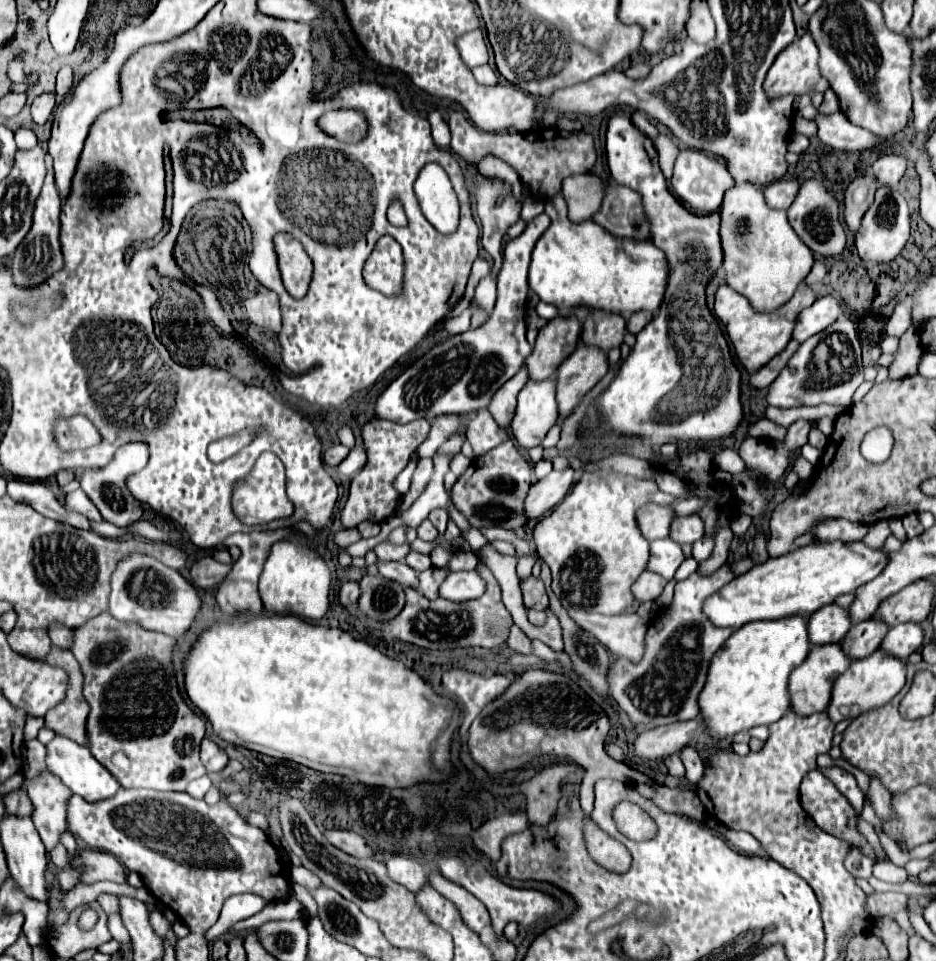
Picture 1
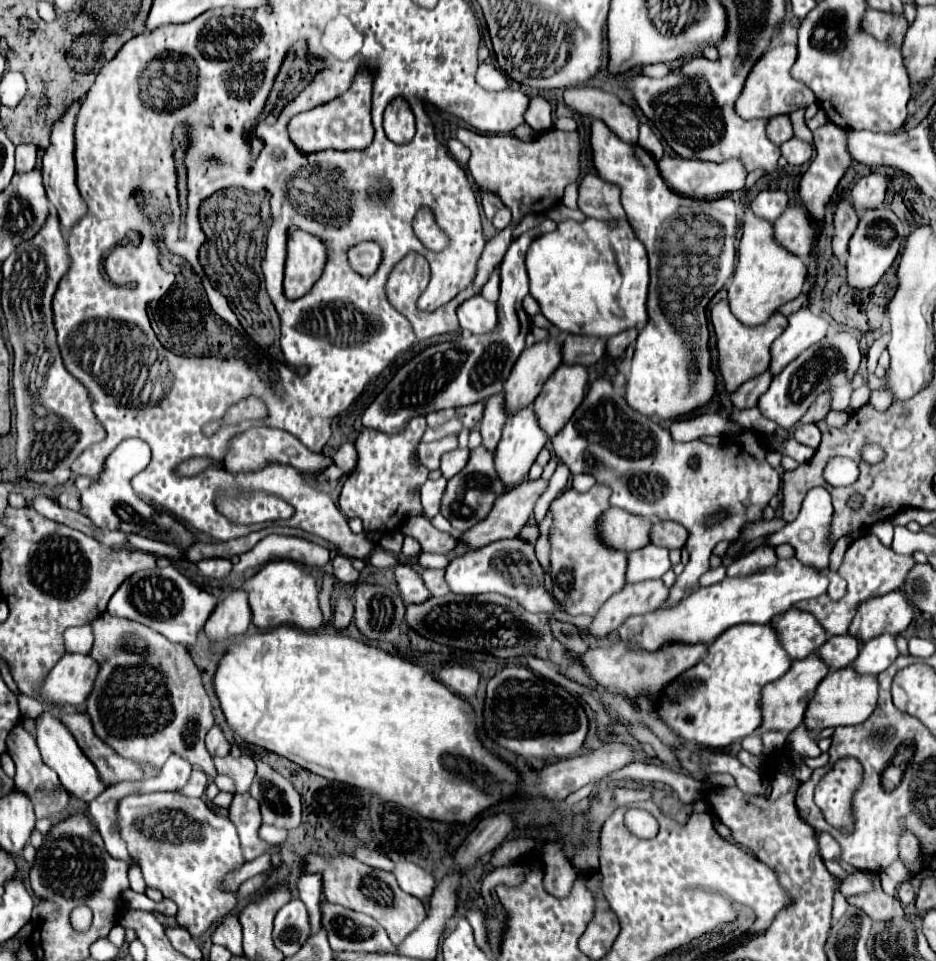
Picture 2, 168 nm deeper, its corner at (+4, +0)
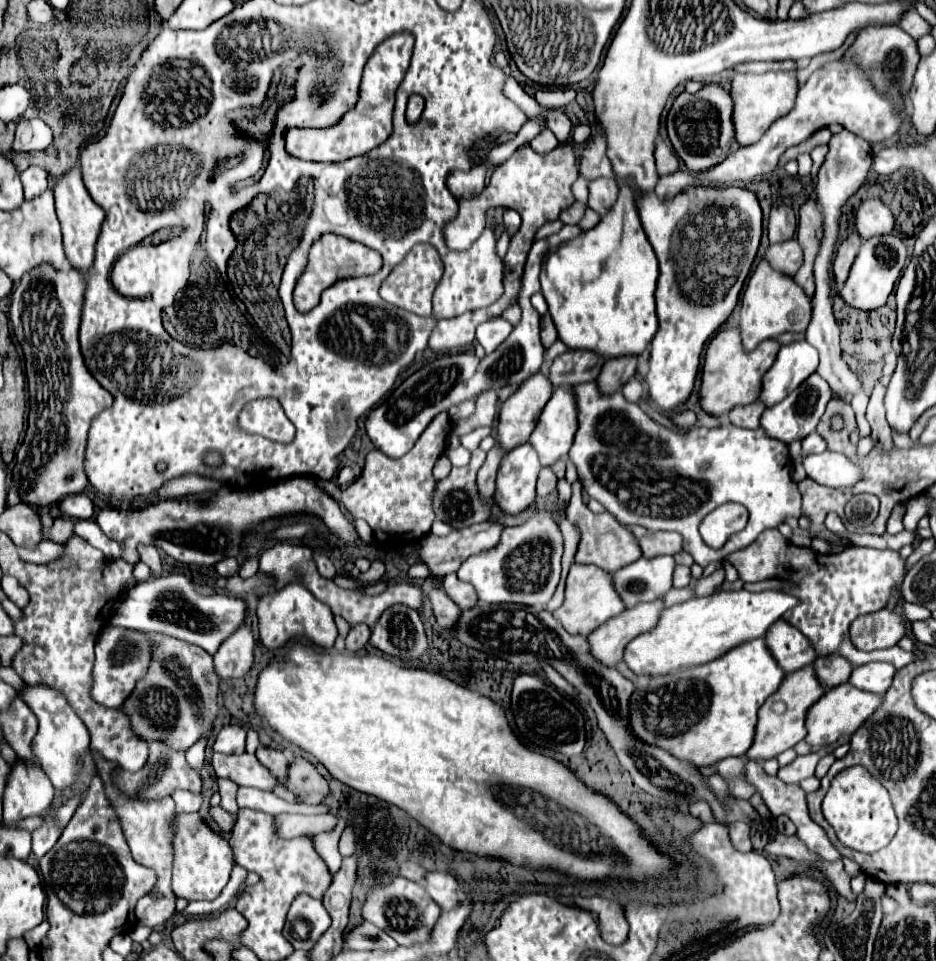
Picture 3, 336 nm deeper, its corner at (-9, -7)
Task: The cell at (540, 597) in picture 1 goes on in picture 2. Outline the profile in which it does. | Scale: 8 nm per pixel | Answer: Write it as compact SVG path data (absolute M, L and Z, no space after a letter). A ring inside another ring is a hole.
M518 538L498 540L484 548L470 550L462 556L452 558L452 562L446 568L446 582L450 586L450 592L454 594L472 596L472 594L484 594L484 592L498 592L502 596L516 598L518 604L530 612L548 612L548 614L562 612L562 606L544 588L542 566L534 556L534 546ZM496 566L500 566L500 570Z

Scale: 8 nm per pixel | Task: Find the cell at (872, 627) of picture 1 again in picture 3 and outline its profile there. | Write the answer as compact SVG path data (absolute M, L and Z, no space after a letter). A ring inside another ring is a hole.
M827 655L827 657L817 657L813 661L813 669L815 669L815 675L819 677L819 681L823 681L823 685L827 685L827 689L831 689L849 679L853 665L847 659L843 659L841 655Z

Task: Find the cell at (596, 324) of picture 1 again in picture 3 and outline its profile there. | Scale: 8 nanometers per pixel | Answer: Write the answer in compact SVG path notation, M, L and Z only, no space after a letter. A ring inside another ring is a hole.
M567 351L553 361L549 377L555 387L573 387L579 383L595 381L603 363L605 359L591 351Z

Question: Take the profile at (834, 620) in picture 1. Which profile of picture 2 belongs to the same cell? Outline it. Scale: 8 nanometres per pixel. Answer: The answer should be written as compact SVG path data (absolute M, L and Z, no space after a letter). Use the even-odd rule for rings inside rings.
M798 608L788 610L782 618L774 618L772 626L792 660L800 660L816 652L828 638L822 624L810 612L802 612Z

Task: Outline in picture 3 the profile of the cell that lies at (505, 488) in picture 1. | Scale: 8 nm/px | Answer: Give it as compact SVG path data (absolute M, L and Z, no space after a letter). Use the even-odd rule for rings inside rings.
M475 449L471 453L471 461L465 467L453 467L451 473L435 483L435 497L433 497L433 509L435 509L435 517L447 525L451 525L453 529L463 529L475 523L483 523L489 519L491 511L477 499L477 489L475 489L475 477L479 467L485 461L485 451Z

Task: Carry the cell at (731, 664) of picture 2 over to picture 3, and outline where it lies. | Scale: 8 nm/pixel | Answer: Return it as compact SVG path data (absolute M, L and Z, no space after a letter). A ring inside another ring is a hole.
M763 639L741 643L711 663L679 669L661 677L641 679L631 695L631 731L639 741L647 741L647 745L659 745L675 759L687 761L693 767L709 767L727 757L741 757L753 743L759 707L779 689L783 677L785 673L771 657Z

